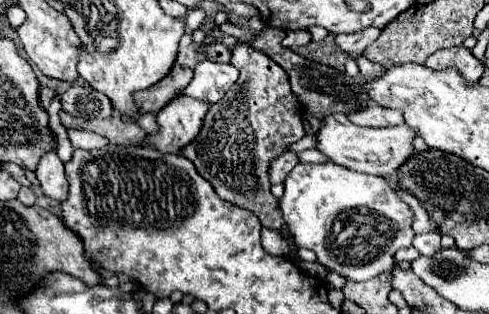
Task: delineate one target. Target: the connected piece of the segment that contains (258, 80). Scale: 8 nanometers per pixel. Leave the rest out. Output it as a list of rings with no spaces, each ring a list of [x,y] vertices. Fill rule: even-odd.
[[[237,41],[233,47],[231,63],[241,73],[237,83],[227,91],[225,99],[211,105],[199,137],[193,143],[189,143],[189,147],[185,147],[185,151],[181,151],[181,153],[197,167],[199,175],[203,175],[215,187],[215,191],[221,199],[253,211],[259,217],[263,227],[281,231],[281,229],[285,229],[285,223],[281,223],[281,213],[277,211],[277,199],[271,195],[267,167],[269,167],[271,159],[285,153],[287,145],[299,141],[305,135],[303,123],[301,123],[301,105],[289,87],[289,77],[285,75],[285,71],[263,51],[257,51],[249,45],[245,45],[243,41]]]

